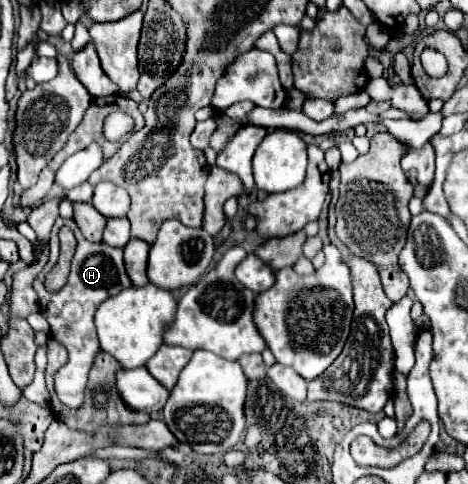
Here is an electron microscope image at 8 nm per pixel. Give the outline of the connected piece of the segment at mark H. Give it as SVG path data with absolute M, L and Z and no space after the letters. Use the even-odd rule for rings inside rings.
M72 218L56 220L56 224L52 228L52 238L50 238L50 256L48 256L46 266L34 280L34 290L40 300L40 314L50 324L52 338L58 340L68 350L68 362L54 374L54 390L58 394L58 400L62 404L66 404L68 408L80 408L90 366L92 366L96 354L100 352L100 344L98 344L96 328L94 328L94 312L100 302L104 302L110 296L116 296L118 292L122 292L128 286L130 286L130 278L126 276L126 270L124 270L122 248L112 248L108 244L94 244L94 242L86 240ZM62 226L72 228L78 246L76 246L76 252L74 252L74 258L70 264L70 276L68 276L66 286L60 292L46 292L44 276L48 274L48 270L52 270L52 266L56 262L56 232Z

